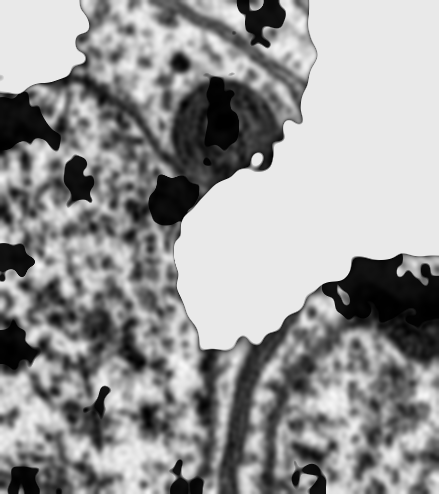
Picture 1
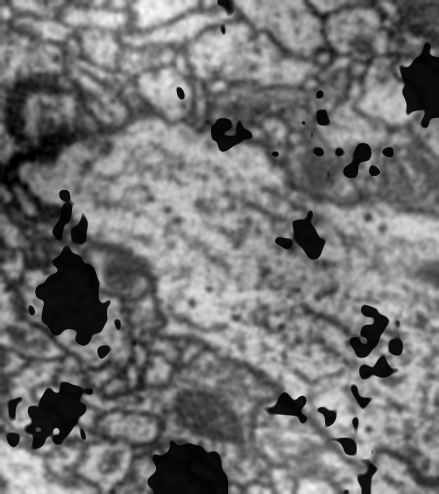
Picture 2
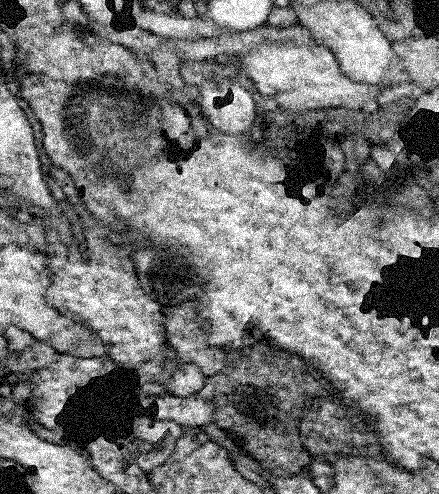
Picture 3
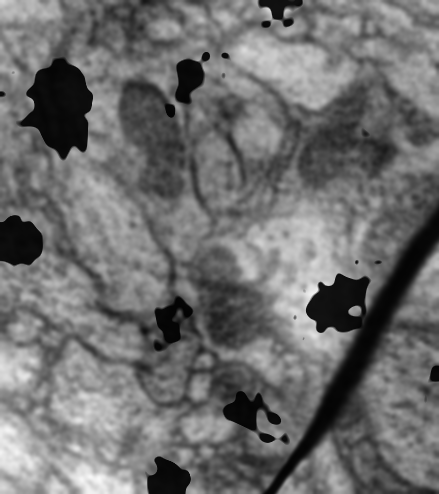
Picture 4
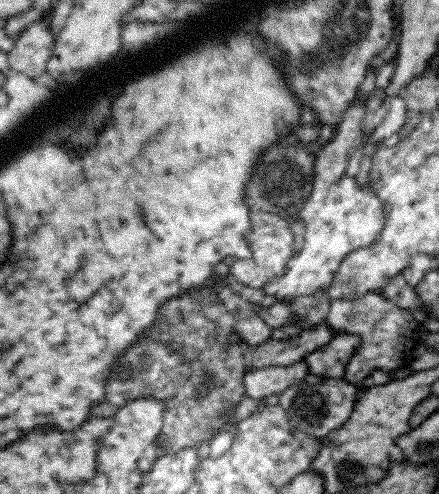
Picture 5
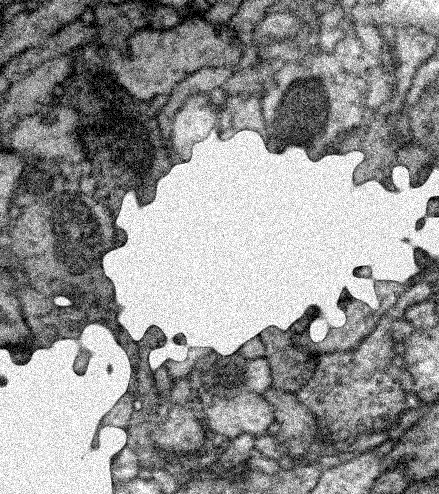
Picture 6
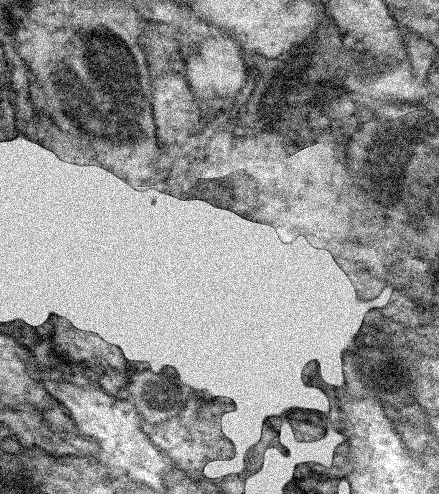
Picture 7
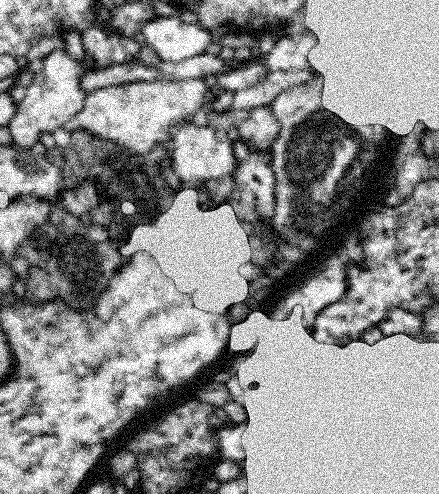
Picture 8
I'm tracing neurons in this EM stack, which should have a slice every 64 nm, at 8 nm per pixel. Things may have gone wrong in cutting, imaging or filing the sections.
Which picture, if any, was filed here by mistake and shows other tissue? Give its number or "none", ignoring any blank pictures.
1

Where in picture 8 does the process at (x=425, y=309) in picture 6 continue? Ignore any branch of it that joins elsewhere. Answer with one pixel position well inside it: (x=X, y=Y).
(x=399, y=322)

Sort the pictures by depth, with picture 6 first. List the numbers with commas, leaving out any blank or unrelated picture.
6, 4, 7, 8, 5, 3, 2

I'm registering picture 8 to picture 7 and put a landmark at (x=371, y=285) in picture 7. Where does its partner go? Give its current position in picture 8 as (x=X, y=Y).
(x=109, y=399)

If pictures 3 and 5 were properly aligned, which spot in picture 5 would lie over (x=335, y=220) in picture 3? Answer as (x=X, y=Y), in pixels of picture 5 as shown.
(x=103, y=119)

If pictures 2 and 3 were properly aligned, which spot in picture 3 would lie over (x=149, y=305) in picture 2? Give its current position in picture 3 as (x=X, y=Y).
(x=189, y=313)

